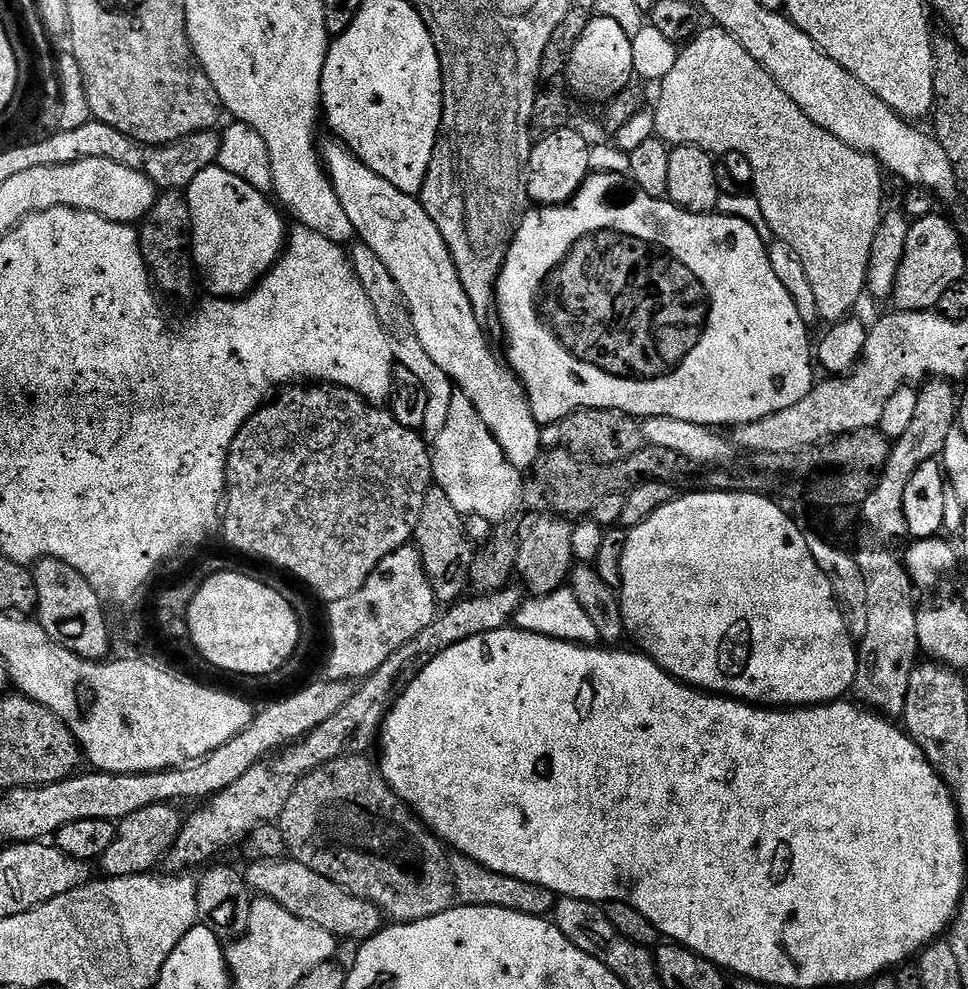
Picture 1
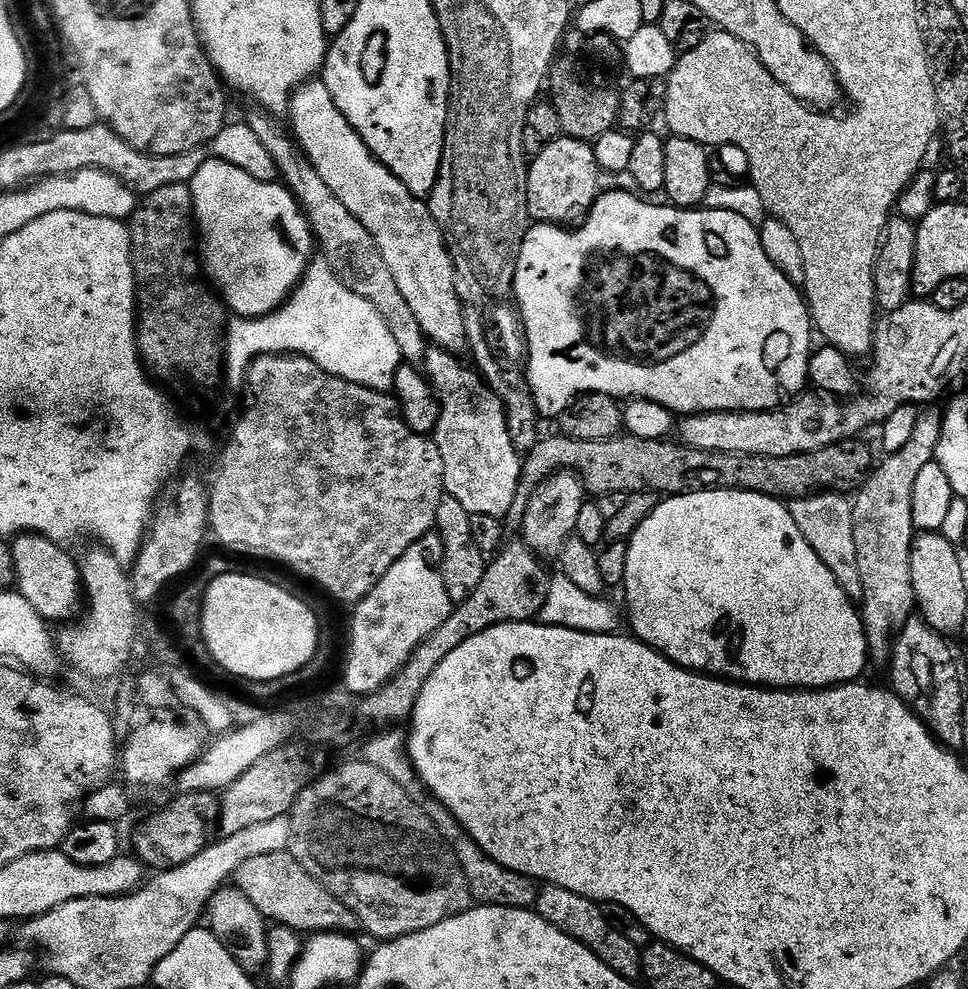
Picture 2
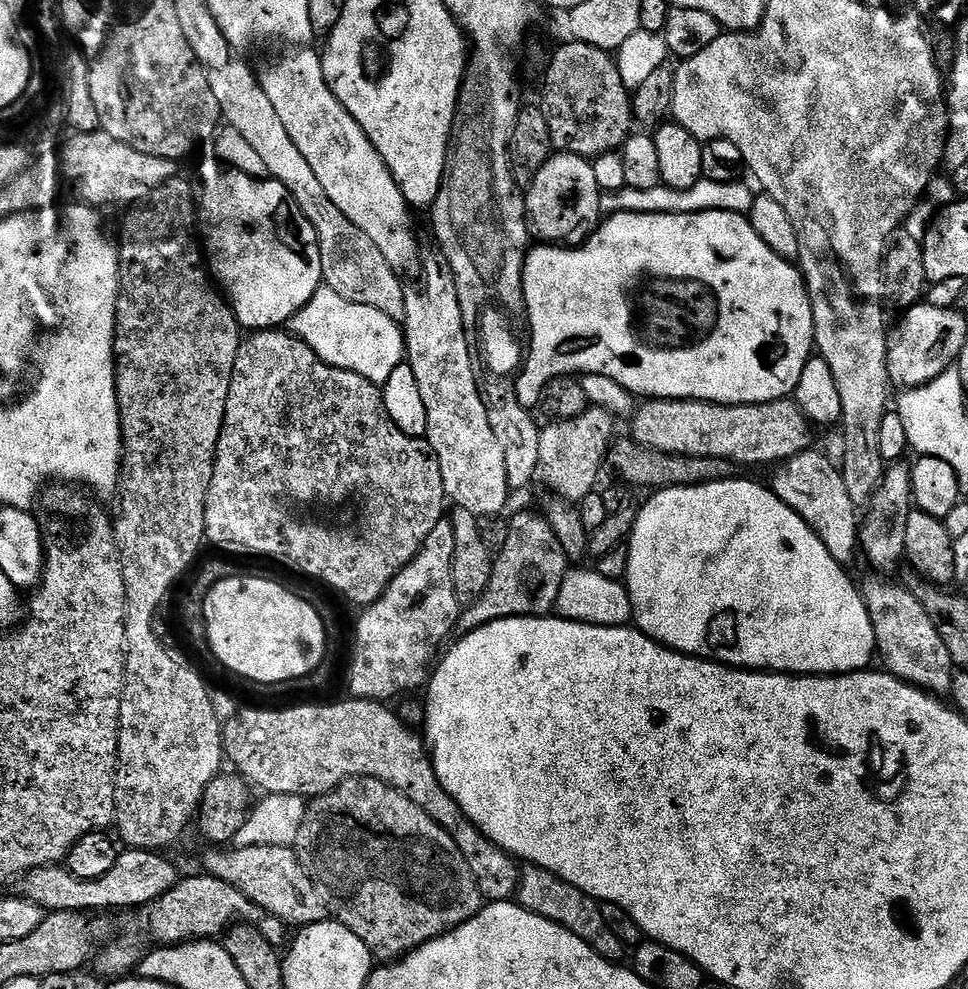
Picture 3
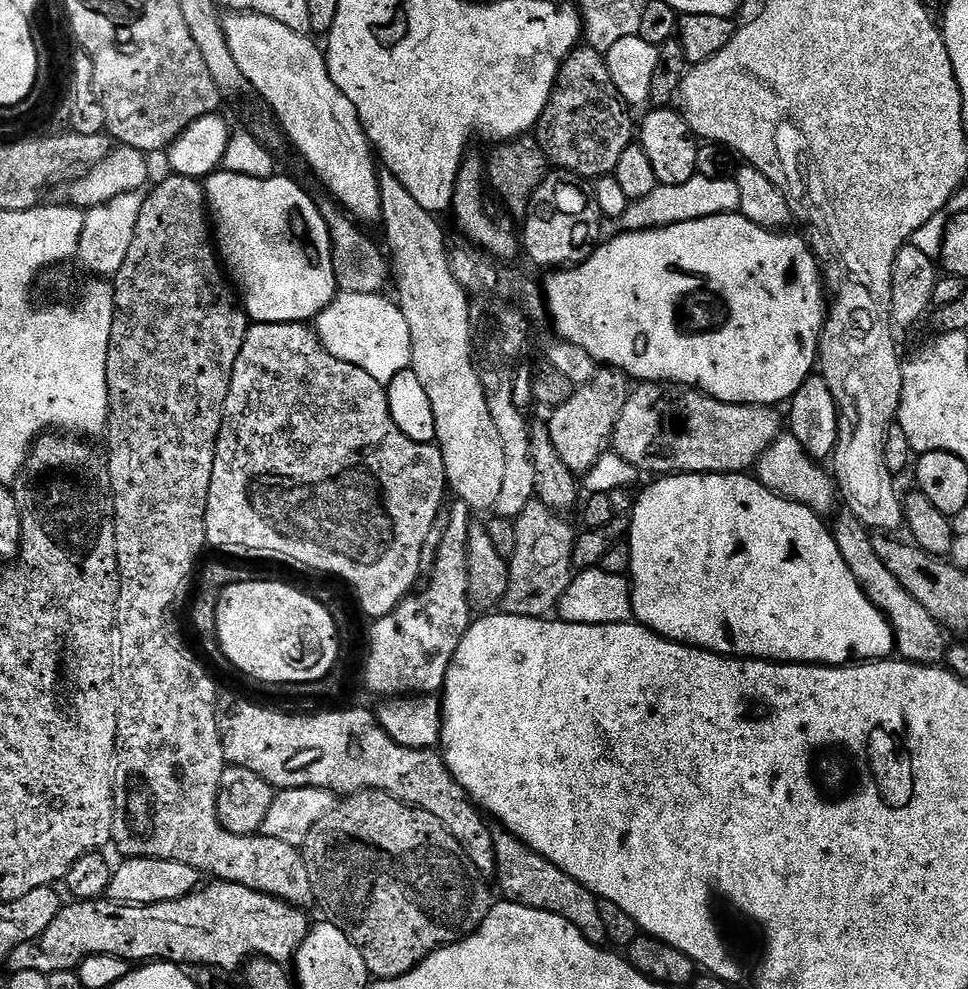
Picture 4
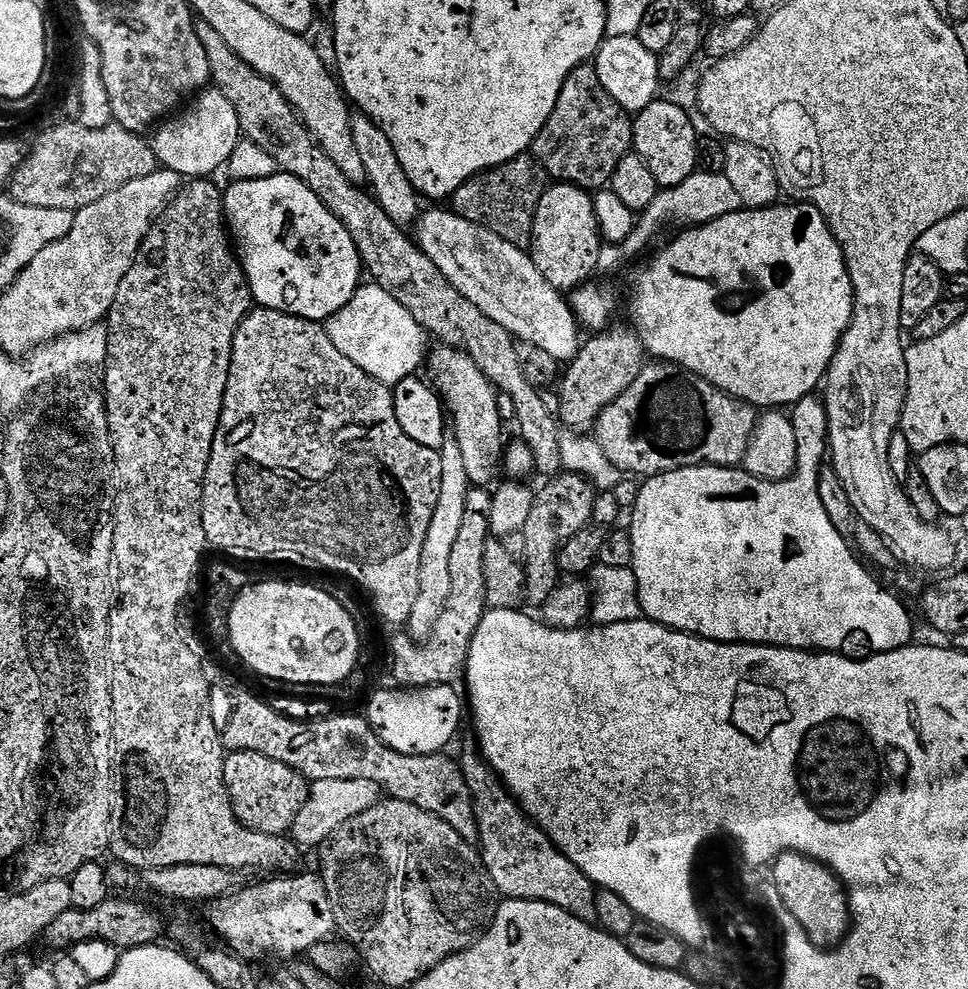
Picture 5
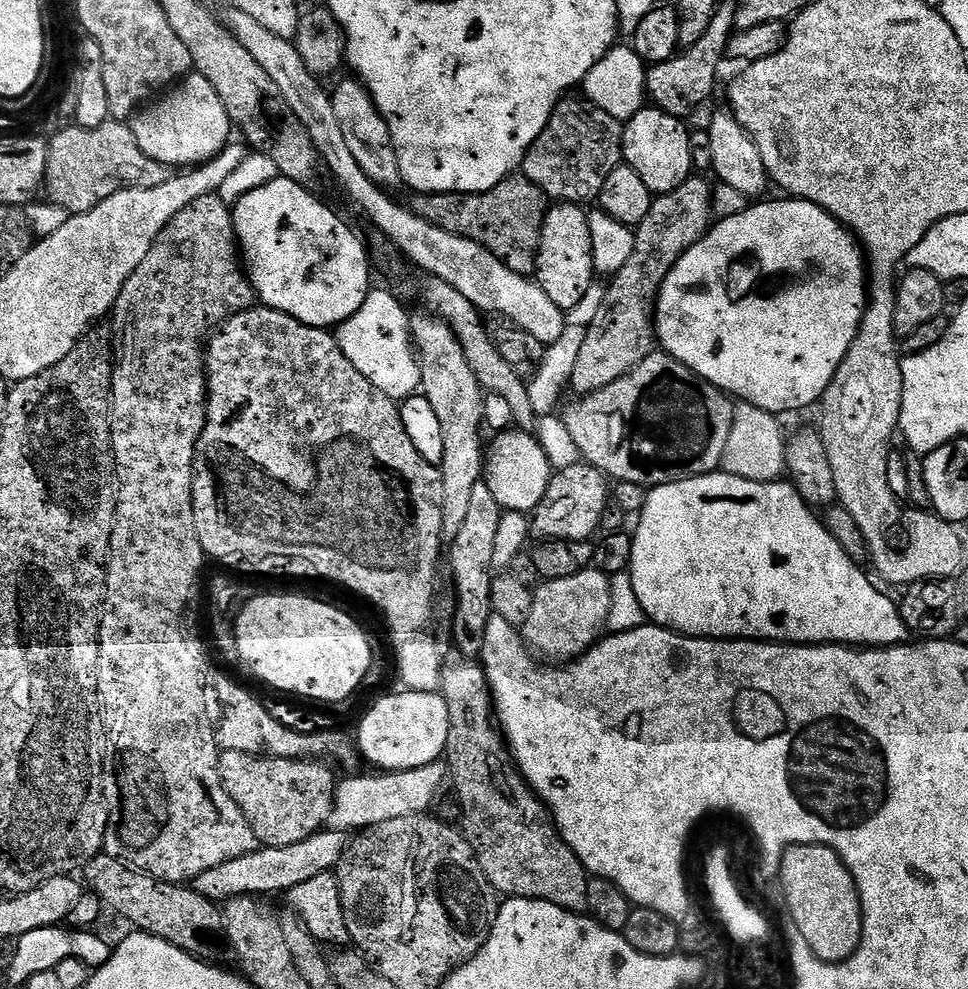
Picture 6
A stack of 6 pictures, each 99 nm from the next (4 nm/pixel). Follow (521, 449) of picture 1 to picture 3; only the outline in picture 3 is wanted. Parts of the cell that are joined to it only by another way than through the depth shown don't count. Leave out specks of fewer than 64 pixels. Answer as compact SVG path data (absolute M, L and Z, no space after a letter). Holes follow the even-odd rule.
M312 50L289 51L292 52L289 56L262 72L260 85L270 97L274 110L278 110L278 118L282 118L290 138L294 138L294 146L298 146L302 158L314 169L318 182L322 182L330 202L374 241L392 268L405 270L416 260L410 206L362 126L358 126L350 110L334 98L324 77L321 53L308 51Z

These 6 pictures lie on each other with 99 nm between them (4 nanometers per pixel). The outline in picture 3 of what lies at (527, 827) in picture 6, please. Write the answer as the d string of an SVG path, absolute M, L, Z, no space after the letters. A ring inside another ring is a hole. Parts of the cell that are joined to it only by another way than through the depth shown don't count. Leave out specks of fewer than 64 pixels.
M528 866L521 871L518 903L526 910L570 930L602 958L616 962L621 959L620 955L626 952L624 943L607 929L608 923L601 901L595 900L593 896L587 896L585 892L578 890L578 886L570 886L570 882L550 874L550 870Z

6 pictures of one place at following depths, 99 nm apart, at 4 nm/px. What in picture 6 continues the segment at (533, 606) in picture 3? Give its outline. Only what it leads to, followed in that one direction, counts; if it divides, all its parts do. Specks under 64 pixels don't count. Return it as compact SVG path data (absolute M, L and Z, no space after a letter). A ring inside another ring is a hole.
M587 462L566 466L553 475L545 497L531 513L531 531L546 540L592 540L600 532L600 519L609 502L610 480L599 468Z

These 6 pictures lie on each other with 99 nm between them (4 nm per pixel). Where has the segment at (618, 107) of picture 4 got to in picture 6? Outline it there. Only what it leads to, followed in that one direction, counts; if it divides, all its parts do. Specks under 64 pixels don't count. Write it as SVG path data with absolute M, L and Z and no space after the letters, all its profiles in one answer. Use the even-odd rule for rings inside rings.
M565 95L564 99L553 108L542 134L538 134L538 138L524 156L522 175L538 185L549 201L584 206L587 205L587 200L595 201L599 197L602 186L606 186L606 178L610 178L610 170L621 167L624 129L621 121L615 120L595 102L583 95L576 95Z

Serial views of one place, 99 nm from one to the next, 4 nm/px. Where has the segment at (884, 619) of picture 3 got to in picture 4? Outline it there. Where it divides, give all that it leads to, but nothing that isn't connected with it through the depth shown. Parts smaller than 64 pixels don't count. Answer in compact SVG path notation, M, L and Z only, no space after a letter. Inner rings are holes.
M844 510L841 513L832 528L832 537L838 542L842 558L846 558L846 566L850 566L850 574L854 574L870 602L874 602L877 610L883 612L884 617L888 619L888 625L891 626L896 639L895 651L899 659L908 660L911 664L939 665L946 656L944 628L930 616L929 611L902 586L902 583L890 574L890 570L882 562L877 545L872 545L873 533L870 529L852 512Z

